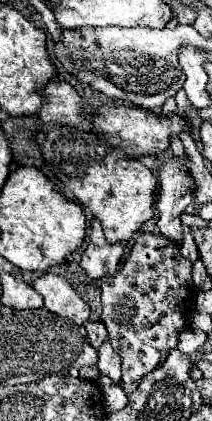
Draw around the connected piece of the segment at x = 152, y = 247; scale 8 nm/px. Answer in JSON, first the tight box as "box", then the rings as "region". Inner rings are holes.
{"box":[102,232,194,394],"region":[[[140,232],[120,272],[102,280],[102,322],[112,348],[122,356],[126,394],[134,392],[140,378],[152,372],[178,346],[180,334],[190,322],[188,306],[194,295],[192,262],[182,256],[174,240],[160,236],[160,232]]]}

